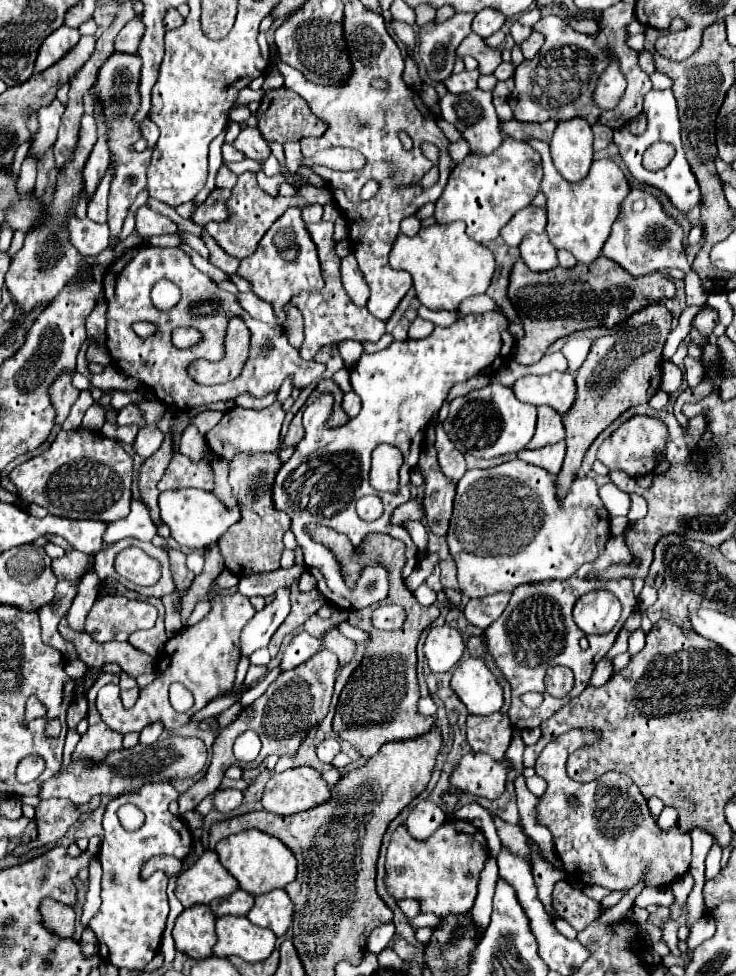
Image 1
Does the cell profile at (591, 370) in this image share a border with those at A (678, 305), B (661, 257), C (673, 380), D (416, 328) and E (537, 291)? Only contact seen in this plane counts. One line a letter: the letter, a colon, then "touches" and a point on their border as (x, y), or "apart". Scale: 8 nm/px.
A: touches (667, 309)
B: apart
C: touches (661, 375)
D: apart
E: touches (640, 309)

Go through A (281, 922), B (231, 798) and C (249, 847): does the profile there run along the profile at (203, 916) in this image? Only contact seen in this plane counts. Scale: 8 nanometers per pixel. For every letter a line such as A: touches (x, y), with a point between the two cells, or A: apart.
A: apart
B: apart
C: apart

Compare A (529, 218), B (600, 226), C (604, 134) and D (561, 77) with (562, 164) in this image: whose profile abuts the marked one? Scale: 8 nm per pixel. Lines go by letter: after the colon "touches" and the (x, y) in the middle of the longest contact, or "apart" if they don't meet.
A: apart
B: touches (561, 174)
C: touches (593, 137)
D: touches (576, 117)

